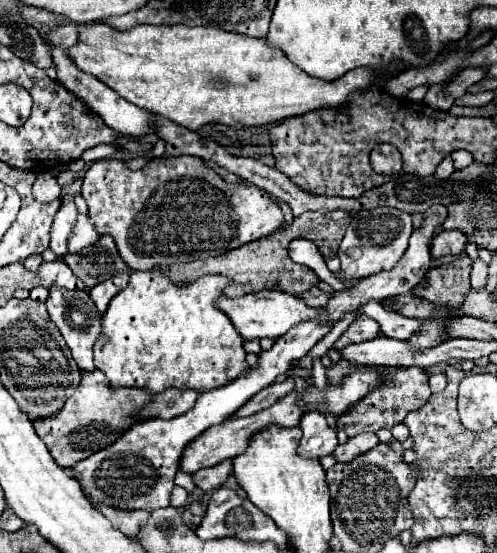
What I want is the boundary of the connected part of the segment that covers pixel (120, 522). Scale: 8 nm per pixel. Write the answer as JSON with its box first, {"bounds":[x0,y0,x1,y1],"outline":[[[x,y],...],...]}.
{"bounds":[94,503,150,537],"outline":[[[94,503],[94,507],[112,523],[114,529],[134,537],[140,531],[140,523],[150,517],[150,511],[118,511],[116,507],[106,507],[102,503]]]}

